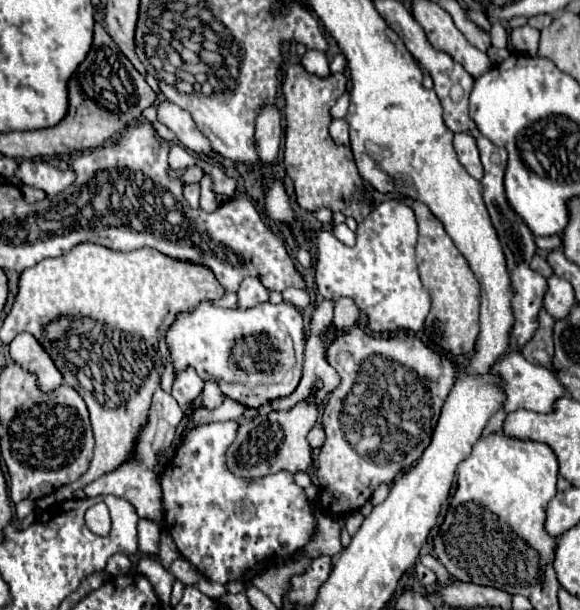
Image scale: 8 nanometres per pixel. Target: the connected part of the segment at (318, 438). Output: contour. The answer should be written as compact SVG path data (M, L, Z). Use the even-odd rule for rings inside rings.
M316 423L316 425L312 427L312 431L308 433L308 443L310 443L310 447L312 447L312 449L320 449L322 443L324 443L324 439L326 439L324 429L322 429L320 423Z

